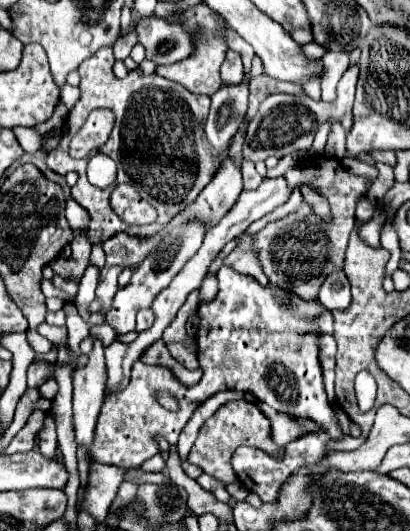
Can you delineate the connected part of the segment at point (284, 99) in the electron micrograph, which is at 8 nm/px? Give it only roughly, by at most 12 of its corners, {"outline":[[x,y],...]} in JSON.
{"outline":[[358,63],[336,103],[274,93],[252,117],[242,157],[282,159],[312,147],[330,119],[352,125]]}

